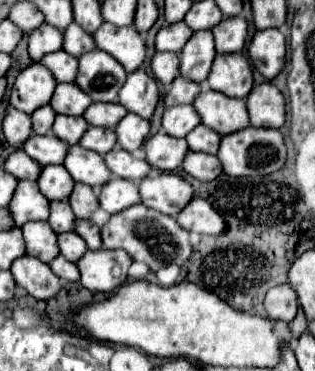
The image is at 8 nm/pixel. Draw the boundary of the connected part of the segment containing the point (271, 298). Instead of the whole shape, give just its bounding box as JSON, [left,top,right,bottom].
[265,285,299,321]

